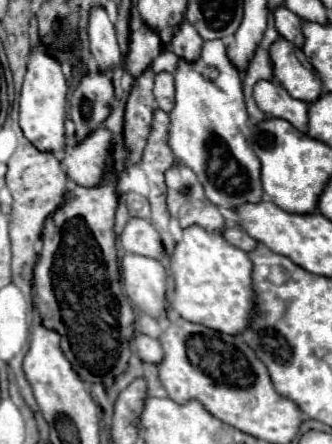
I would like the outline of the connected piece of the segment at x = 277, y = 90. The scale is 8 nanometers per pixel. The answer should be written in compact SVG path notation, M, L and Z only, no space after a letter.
M259 81L255 85L255 101L267 117L285 119L301 133L305 133L305 111L309 105L293 99L283 87L275 85L273 81Z

